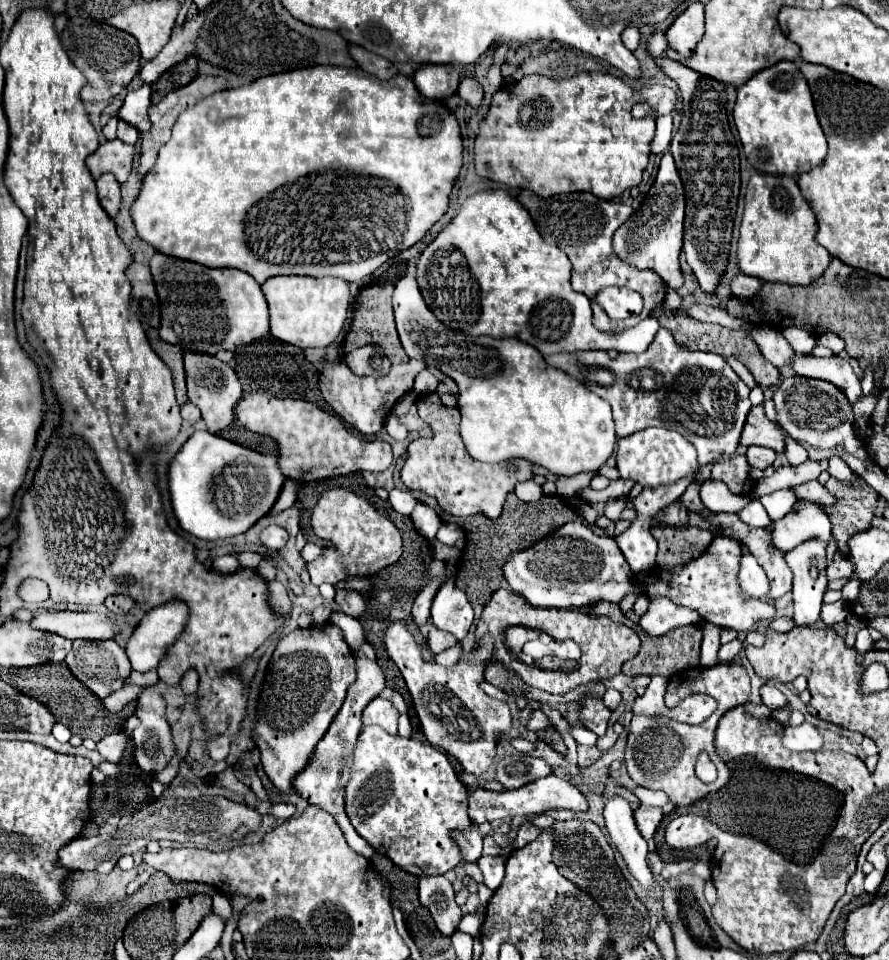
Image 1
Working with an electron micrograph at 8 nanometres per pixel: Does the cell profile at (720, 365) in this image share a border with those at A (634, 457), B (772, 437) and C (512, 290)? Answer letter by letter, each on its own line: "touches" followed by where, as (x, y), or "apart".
A: touches (670, 429)
B: touches (743, 424)
C: touches (577, 351)

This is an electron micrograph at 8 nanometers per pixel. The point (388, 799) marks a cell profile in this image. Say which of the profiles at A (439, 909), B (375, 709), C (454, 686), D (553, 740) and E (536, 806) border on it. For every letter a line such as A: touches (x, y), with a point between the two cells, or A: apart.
A: touches (431, 875)
B: touches (382, 727)
C: touches (434, 746)
D: apart
E: touches (467, 806)

